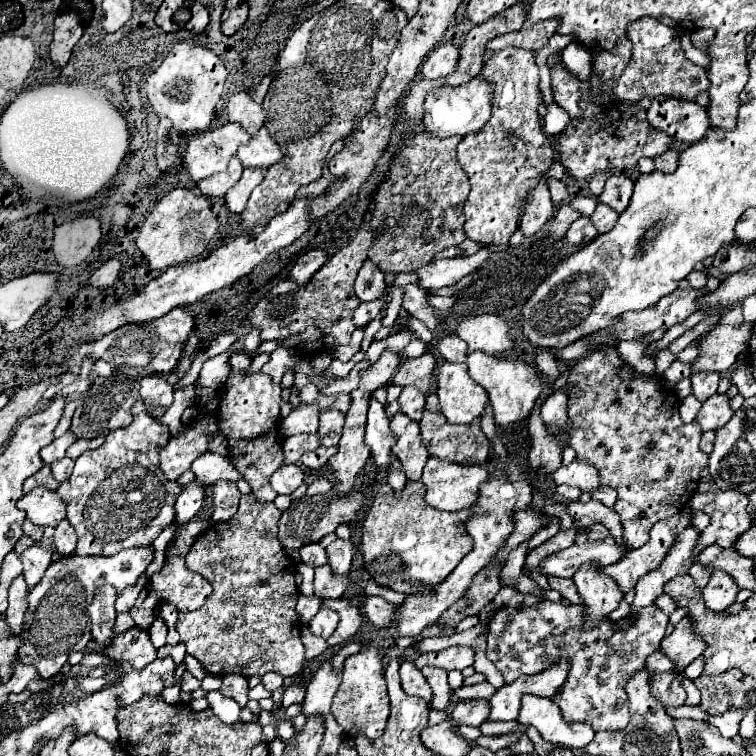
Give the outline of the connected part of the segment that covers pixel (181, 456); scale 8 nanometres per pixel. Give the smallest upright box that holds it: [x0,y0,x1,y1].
[160,370,284,504]

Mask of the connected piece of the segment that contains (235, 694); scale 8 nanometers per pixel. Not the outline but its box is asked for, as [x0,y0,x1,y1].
[220,674,250,708]

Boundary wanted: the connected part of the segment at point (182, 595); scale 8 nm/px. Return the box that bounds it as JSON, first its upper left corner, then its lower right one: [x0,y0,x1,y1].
[152,518,212,612]

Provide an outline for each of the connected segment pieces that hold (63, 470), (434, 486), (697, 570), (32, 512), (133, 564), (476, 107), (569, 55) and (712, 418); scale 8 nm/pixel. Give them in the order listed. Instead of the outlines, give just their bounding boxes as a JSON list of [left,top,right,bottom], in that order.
[[50,458,74,482],[422,458,488,512],[688,561,712,590],[16,488,66,526],[18,546,154,678],[424,78,492,138],[562,42,592,76],[694,394,734,432]]

